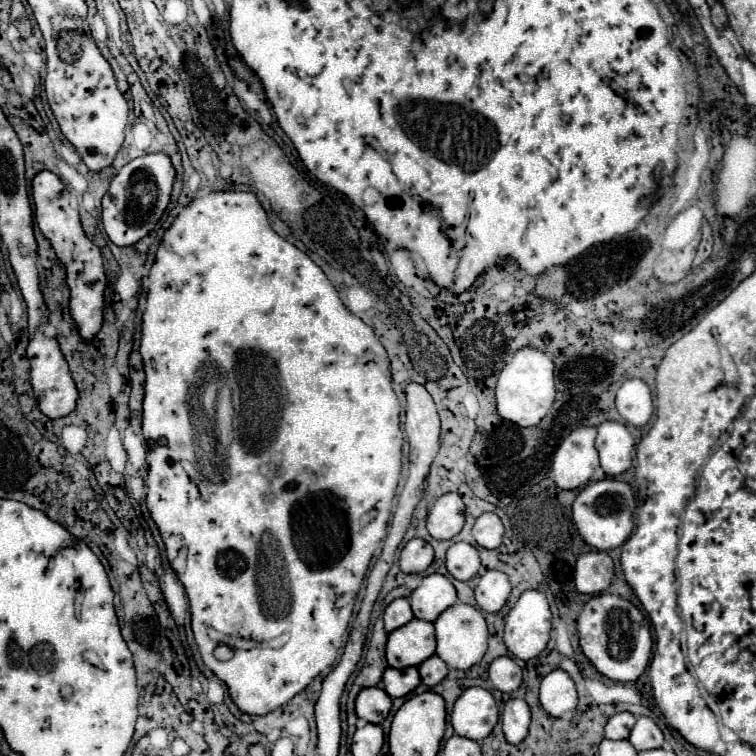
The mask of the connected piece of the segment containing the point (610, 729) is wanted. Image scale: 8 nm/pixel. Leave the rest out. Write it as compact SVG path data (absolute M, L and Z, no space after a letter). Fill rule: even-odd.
M616 713L606 723L606 739L626 739L634 723L636 717L632 713Z

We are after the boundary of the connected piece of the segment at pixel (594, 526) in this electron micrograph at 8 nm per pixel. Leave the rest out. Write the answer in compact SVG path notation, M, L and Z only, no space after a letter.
M602 479L596 483L588 483L576 497L572 505L572 519L576 523L576 529L580 537L598 551L610 551L620 547L632 533L634 527L634 493L628 483L618 479Z

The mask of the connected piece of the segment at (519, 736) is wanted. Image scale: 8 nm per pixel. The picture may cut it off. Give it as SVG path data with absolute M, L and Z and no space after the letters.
M510 699L504 705L502 713L502 725L506 741L516 745L526 739L528 725L530 725L530 707L524 699Z

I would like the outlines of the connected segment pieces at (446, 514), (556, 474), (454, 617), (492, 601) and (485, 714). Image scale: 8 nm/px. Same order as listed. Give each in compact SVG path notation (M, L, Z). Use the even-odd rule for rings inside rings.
M442 495L428 513L428 533L440 541L456 537L464 525L464 509L460 495Z
M578 427L560 443L550 473L560 489L578 489L592 479L598 467L594 437L594 427Z
M456 603L436 619L434 627L436 627L436 639L438 639L436 655L448 667L470 669L484 657L484 653L488 649L488 627L486 627L484 615L476 607L466 605L466 603Z
M486 571L476 585L476 601L482 611L498 613L510 597L510 581L502 571Z
M482 687L466 689L456 701L450 721L460 737L474 741L488 737L498 723L498 707L492 693Z

